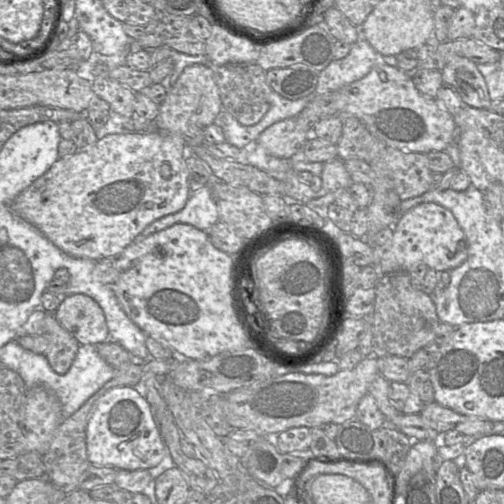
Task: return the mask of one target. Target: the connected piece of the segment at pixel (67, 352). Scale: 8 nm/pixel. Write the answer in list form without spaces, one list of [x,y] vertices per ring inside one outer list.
[[[42,307],[34,311],[45,314],[42,328],[34,334],[19,336],[15,341],[24,349],[44,356],[54,372],[65,374],[80,344],[60,325],[53,312],[45,311]]]

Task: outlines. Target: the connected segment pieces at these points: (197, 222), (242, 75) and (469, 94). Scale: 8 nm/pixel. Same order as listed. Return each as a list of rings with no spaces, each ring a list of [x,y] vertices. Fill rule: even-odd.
[[[205,185],[191,192],[185,206],[180,211],[155,220],[134,241],[141,241],[176,223],[189,224],[202,231],[208,231],[219,220],[218,207],[212,196],[211,185]]]
[[[257,63],[210,65],[219,89],[223,110],[229,112],[240,124],[258,123],[269,109],[269,95],[273,91],[266,80],[266,71]]]
[[[455,58],[441,71],[445,85],[452,86],[470,107],[488,109],[491,99],[484,76],[477,64],[467,58]]]

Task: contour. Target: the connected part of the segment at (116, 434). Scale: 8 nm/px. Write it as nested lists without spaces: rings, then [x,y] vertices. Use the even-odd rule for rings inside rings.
[[[117,386],[100,396],[86,428],[90,464],[117,470],[144,470],[158,465],[165,446],[147,400],[132,386]]]

